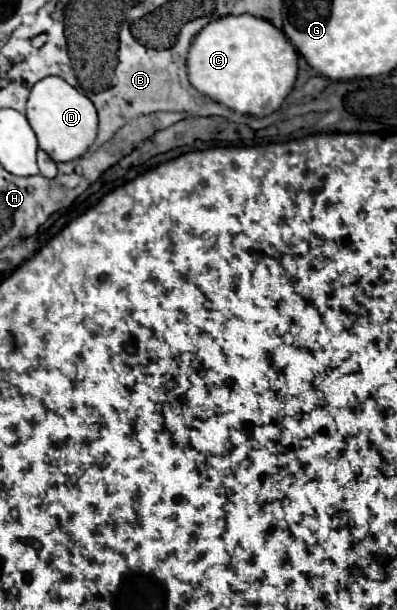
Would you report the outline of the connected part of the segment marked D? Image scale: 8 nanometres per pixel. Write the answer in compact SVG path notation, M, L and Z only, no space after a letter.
M46 76L30 90L26 118L38 138L38 146L54 158L54 162L68 162L80 158L96 138L98 114L90 98L78 92L60 76Z

